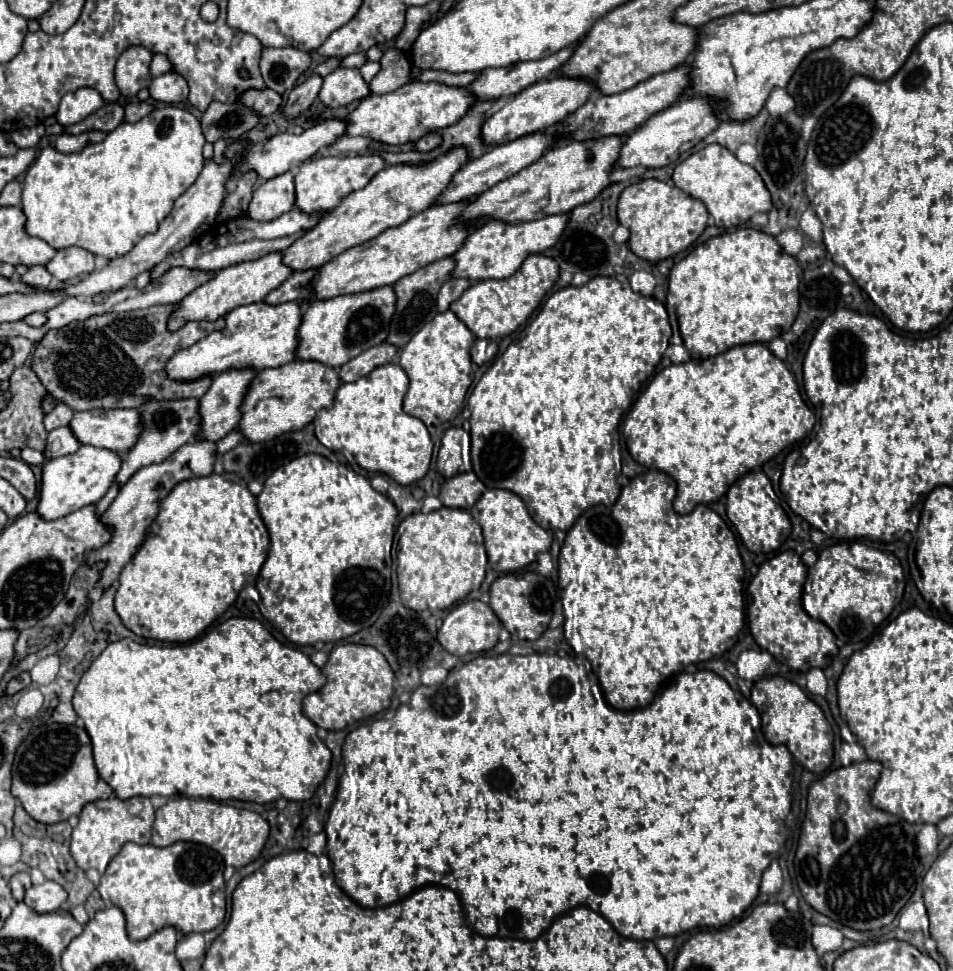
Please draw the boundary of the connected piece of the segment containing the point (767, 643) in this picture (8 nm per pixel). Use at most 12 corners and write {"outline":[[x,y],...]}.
{"outline":[[795,550],[747,586],[755,642],[803,672],[839,652],[803,610],[807,566]]}

